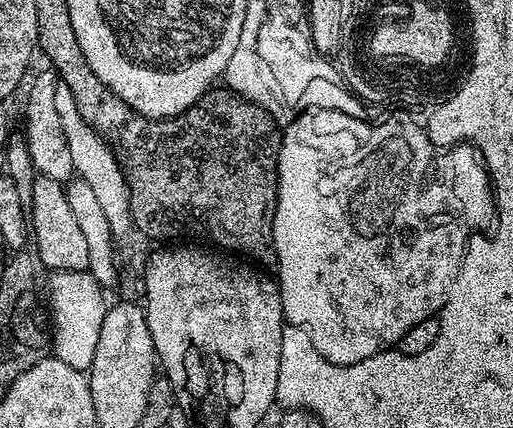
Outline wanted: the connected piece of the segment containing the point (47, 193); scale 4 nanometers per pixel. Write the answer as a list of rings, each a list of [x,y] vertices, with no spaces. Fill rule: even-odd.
[[[38,175],[31,185],[31,205],[27,208],[27,218],[31,224],[31,243],[37,248],[43,265],[50,272],[84,271],[87,261],[87,241],[83,238],[83,229],[79,229],[67,205],[66,184],[55,181],[46,175]]]

